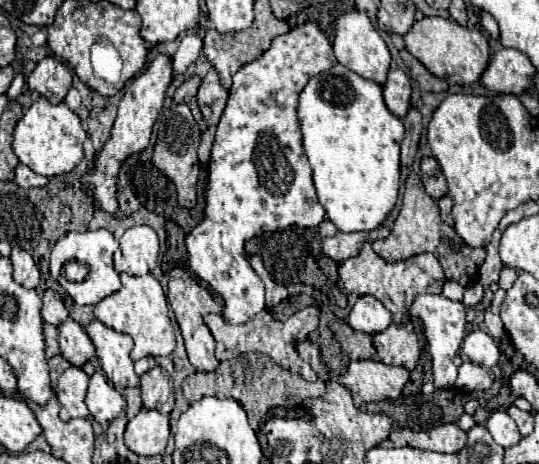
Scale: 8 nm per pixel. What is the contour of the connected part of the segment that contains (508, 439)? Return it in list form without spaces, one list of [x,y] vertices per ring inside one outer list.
[[[494,412],[488,422],[486,422],[488,432],[492,434],[492,438],[502,446],[502,448],[510,448],[514,444],[518,444],[522,440],[522,434],[518,432],[516,422],[508,416],[508,412]]]

